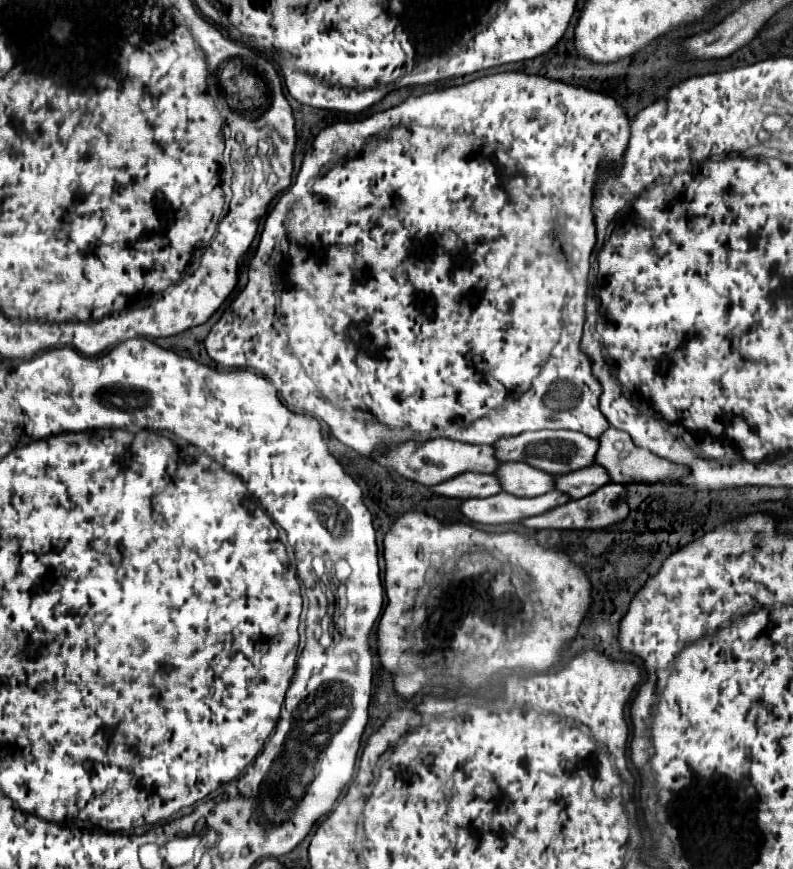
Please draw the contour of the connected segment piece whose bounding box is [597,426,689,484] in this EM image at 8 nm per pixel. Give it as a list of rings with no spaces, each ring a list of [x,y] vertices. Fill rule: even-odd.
[[[609,426],[607,432],[603,432],[603,436],[599,438],[599,452],[597,452],[597,464],[605,466],[611,480],[613,482],[623,482],[623,484],[629,484],[629,482],[645,482],[645,484],[655,484],[655,482],[661,482],[661,480],[673,480],[673,482],[679,482],[683,476],[689,474],[689,468],[681,466],[681,464],[673,464],[665,458],[659,458],[655,454],[651,454],[649,450],[645,448],[639,448],[633,444],[631,436],[627,432],[621,432],[613,426]]]

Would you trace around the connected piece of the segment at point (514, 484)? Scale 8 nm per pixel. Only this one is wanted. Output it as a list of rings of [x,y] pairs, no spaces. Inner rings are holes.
[[[507,462],[499,468],[503,490],[515,496],[539,496],[555,490],[555,476],[525,462]]]

